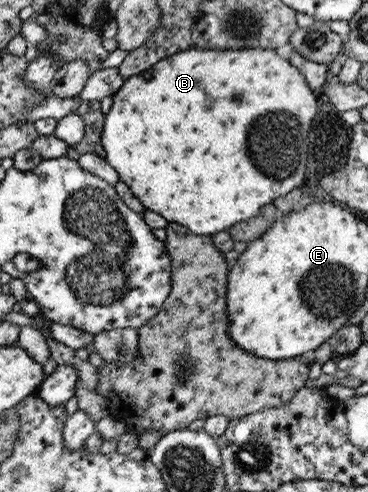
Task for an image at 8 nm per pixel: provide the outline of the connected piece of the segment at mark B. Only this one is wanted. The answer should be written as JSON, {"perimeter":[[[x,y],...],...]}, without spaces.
{"perimeter":[[[188,49],[158,61],[152,68],[138,75],[125,78],[122,87],[112,96],[113,104],[105,115],[101,133],[105,161],[118,173],[120,180],[142,201],[146,210],[158,213],[169,223],[180,223],[198,235],[210,236],[228,230],[244,219],[258,215],[258,209],[276,197],[282,197],[296,189],[304,181],[307,167],[308,134],[310,122],[317,112],[317,99],[305,77],[289,60],[284,60],[274,49],[248,49],[248,51],[210,51]]]}

